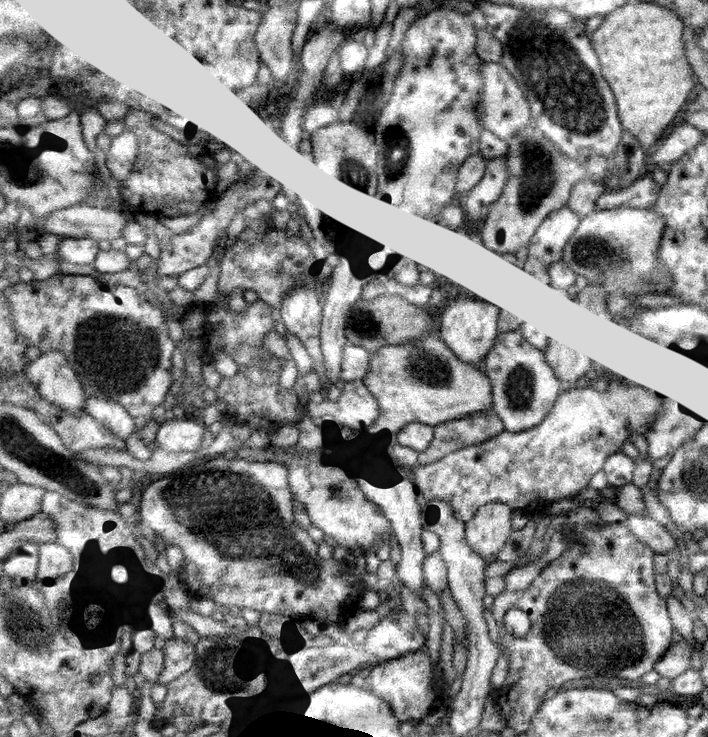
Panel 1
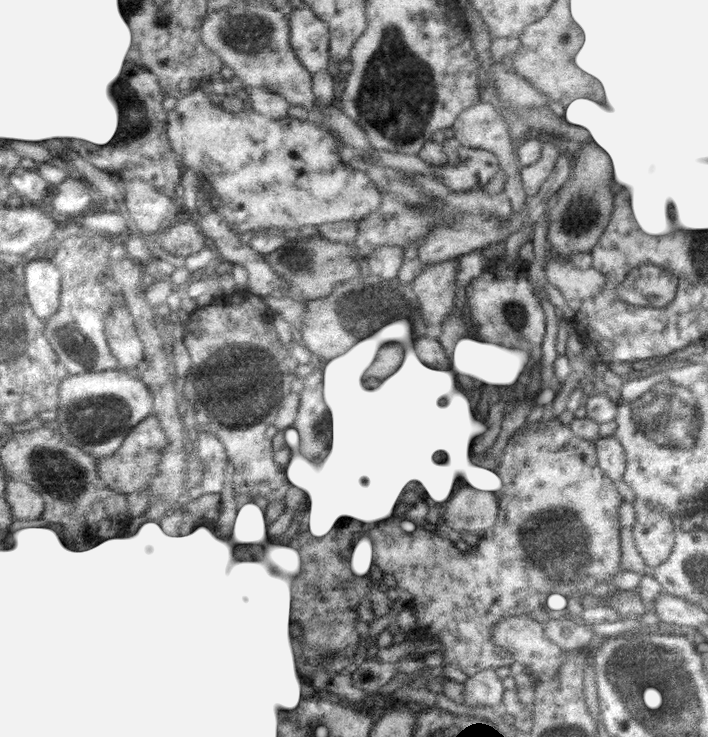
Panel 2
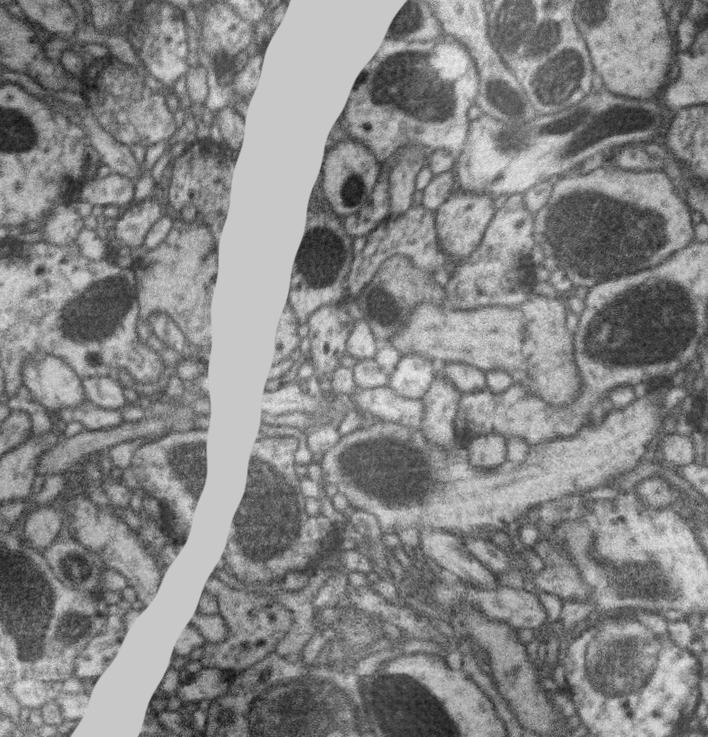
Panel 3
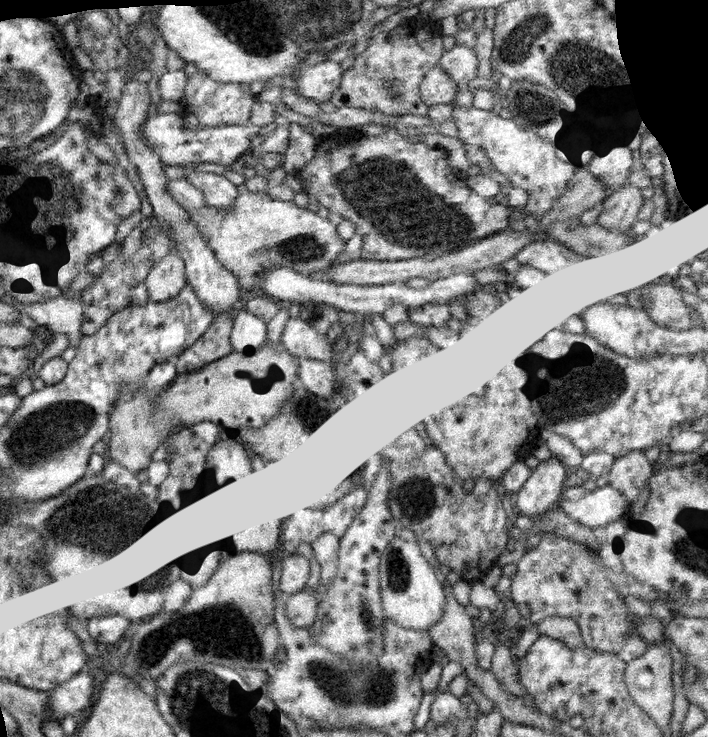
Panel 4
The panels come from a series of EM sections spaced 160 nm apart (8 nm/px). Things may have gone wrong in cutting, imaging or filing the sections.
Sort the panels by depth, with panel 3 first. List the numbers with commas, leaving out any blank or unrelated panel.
3, 4, 1, 2

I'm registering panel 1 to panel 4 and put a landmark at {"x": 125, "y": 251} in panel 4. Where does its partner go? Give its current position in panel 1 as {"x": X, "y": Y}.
{"x": 523, "y": 563}

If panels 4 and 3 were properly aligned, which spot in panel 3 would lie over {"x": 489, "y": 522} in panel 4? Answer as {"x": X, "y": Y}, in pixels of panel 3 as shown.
{"x": 184, "y": 194}

